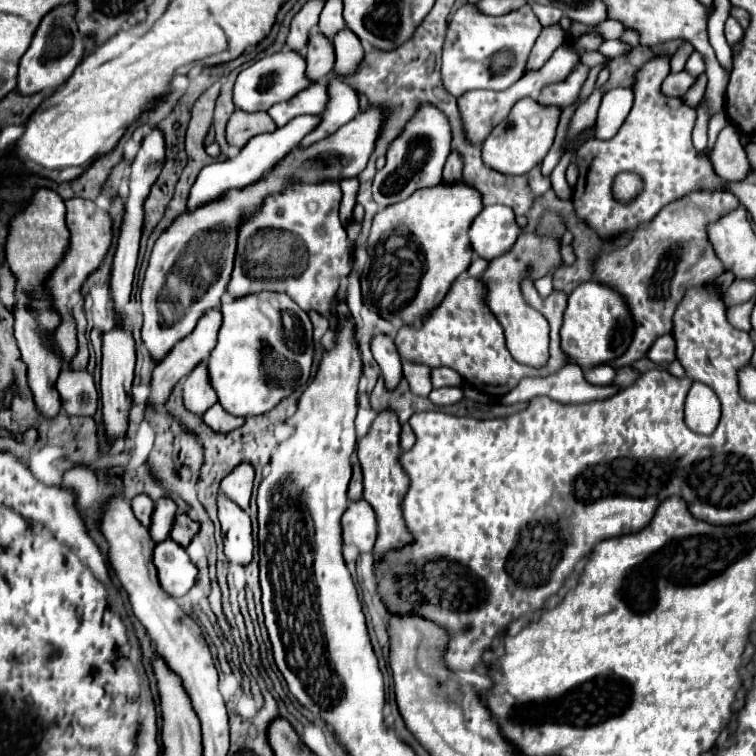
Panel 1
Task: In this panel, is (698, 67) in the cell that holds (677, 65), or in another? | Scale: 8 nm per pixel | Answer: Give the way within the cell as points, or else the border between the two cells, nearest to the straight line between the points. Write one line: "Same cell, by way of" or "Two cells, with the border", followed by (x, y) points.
Two cells, with the border (684, 70), (685, 62), (688, 61), (690, 55), (694, 53), (695, 50)

